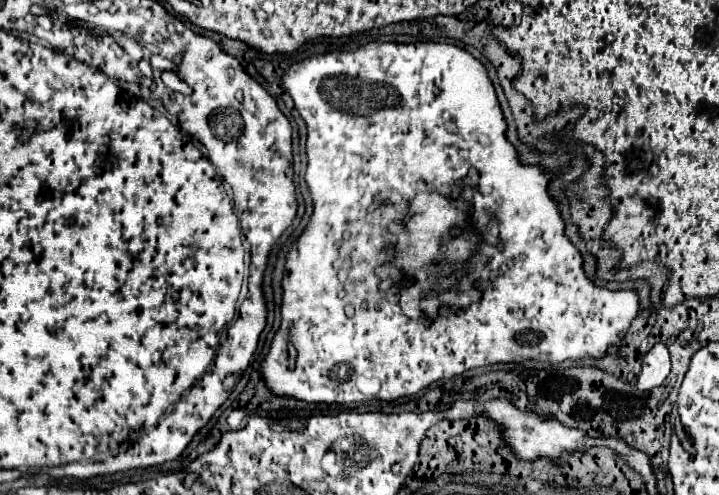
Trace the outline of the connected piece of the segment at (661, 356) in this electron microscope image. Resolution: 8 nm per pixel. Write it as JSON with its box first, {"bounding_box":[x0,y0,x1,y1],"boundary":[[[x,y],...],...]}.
{"bounding_box":[636,343,670,391],"boundary":[[[656,343],[644,357],[642,373],[638,375],[636,387],[640,391],[650,391],[654,387],[660,387],[664,379],[670,373],[670,355],[664,343]]]}

